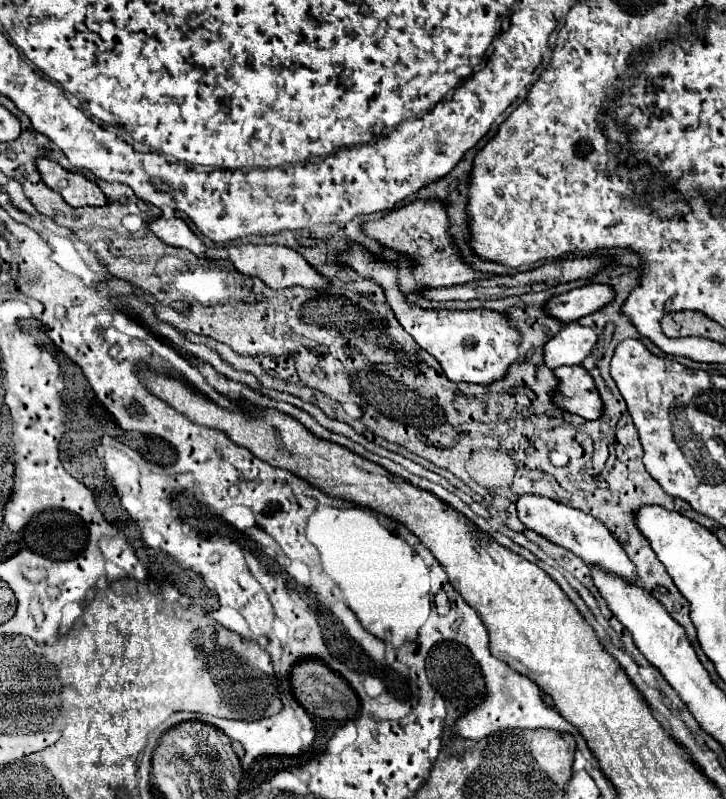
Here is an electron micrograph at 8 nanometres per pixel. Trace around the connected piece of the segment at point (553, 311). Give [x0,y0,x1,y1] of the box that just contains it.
[547,284,613,322]

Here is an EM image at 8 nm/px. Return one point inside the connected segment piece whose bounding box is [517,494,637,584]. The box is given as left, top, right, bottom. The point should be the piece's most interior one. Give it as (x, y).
(585, 536)

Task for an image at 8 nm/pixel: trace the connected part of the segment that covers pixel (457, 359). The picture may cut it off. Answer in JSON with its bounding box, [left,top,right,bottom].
[345,248,521,384]

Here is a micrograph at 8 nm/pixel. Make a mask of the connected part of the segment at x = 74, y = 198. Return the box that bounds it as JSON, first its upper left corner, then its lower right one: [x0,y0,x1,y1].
[37,158,107,206]

